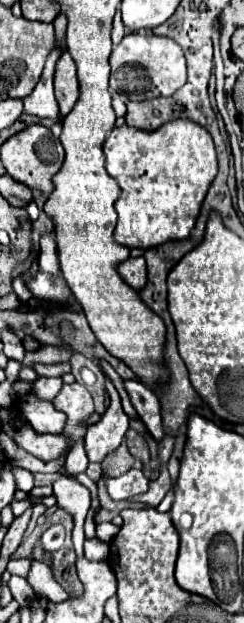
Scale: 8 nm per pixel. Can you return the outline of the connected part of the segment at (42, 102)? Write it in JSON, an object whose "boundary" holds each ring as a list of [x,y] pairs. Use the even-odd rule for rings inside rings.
{"boundary":[[[55,41],[53,49],[51,49],[51,53],[47,57],[47,63],[45,63],[45,69],[43,69],[43,75],[41,75],[37,87],[33,89],[31,95],[27,95],[23,99],[25,113],[37,115],[37,117],[49,117],[49,119],[59,121],[59,105],[57,105],[55,93],[53,93],[53,73],[55,73],[55,63],[61,57],[61,53],[63,53],[63,49]]]}

